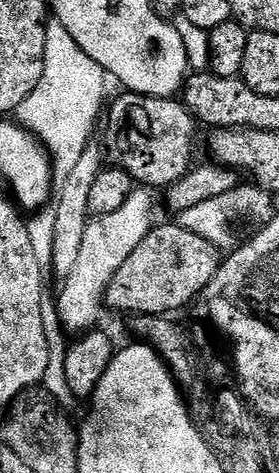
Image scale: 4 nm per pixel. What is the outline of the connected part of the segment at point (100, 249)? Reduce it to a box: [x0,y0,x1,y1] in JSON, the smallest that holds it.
[57,186,155,333]

